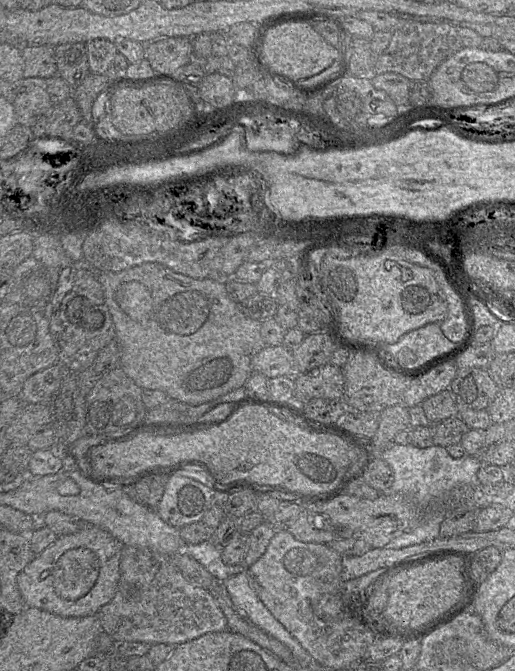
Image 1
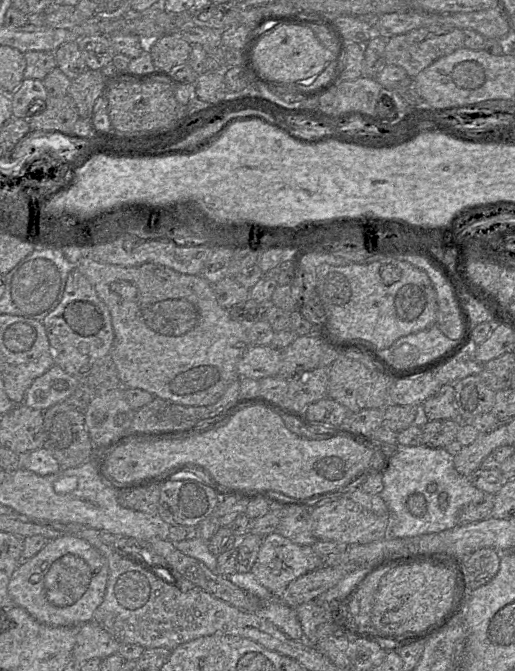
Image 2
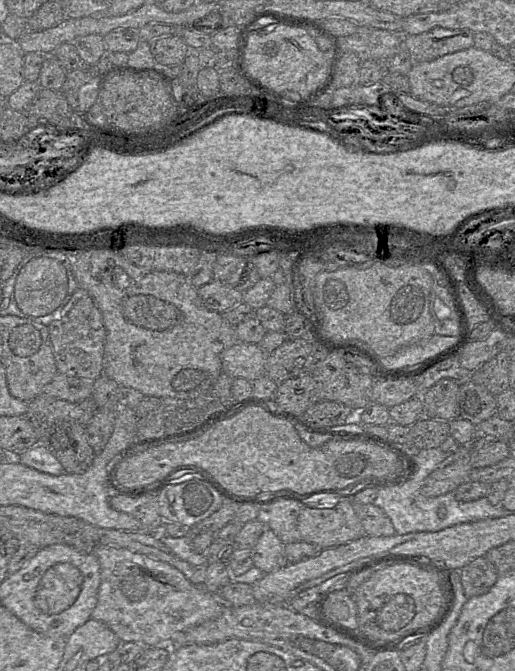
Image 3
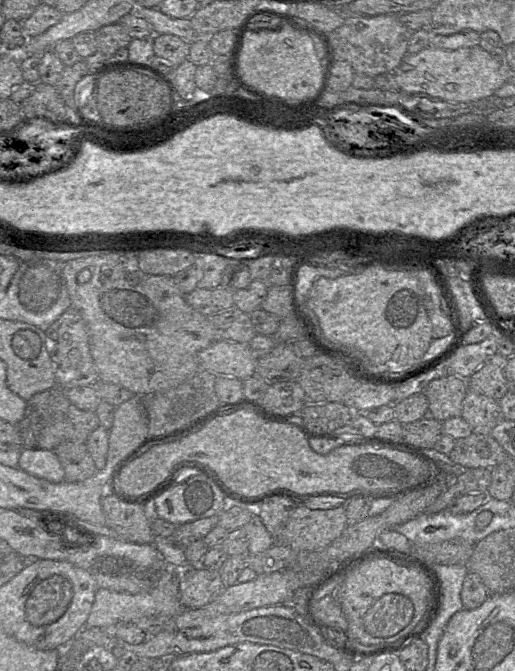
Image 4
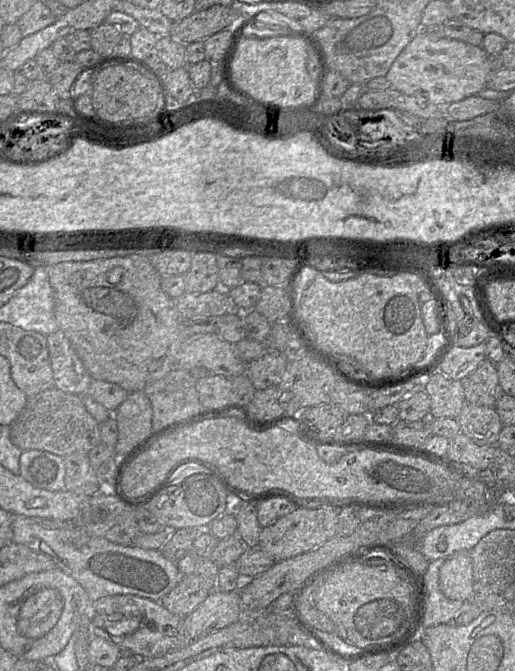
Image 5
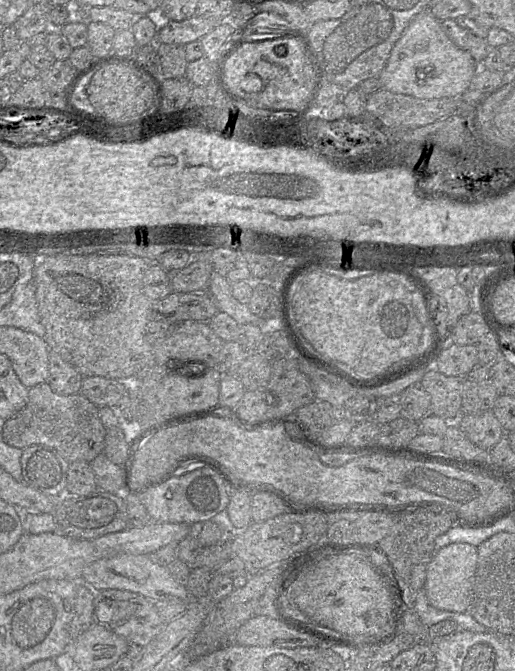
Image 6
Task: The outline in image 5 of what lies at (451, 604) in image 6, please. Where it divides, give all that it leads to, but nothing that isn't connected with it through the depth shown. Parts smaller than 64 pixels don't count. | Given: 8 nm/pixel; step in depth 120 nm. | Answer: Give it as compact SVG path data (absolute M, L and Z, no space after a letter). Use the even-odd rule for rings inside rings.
M458 551L445 560L440 568L439 585L448 599L472 600L473 563L470 551Z

